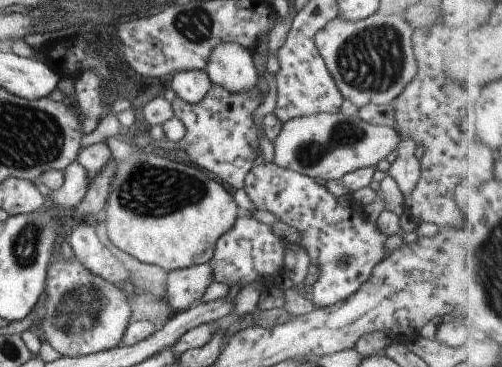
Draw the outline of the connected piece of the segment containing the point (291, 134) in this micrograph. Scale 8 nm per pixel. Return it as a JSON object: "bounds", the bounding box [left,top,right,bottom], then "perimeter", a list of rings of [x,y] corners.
{"bounds":[272,113,399,182],"perimeter":[[[315,113],[292,118],[282,124],[275,142],[272,142],[273,162],[281,168],[327,182],[339,180],[359,168],[376,166],[396,150],[397,144],[399,133],[396,127],[372,125],[359,115]]]}

